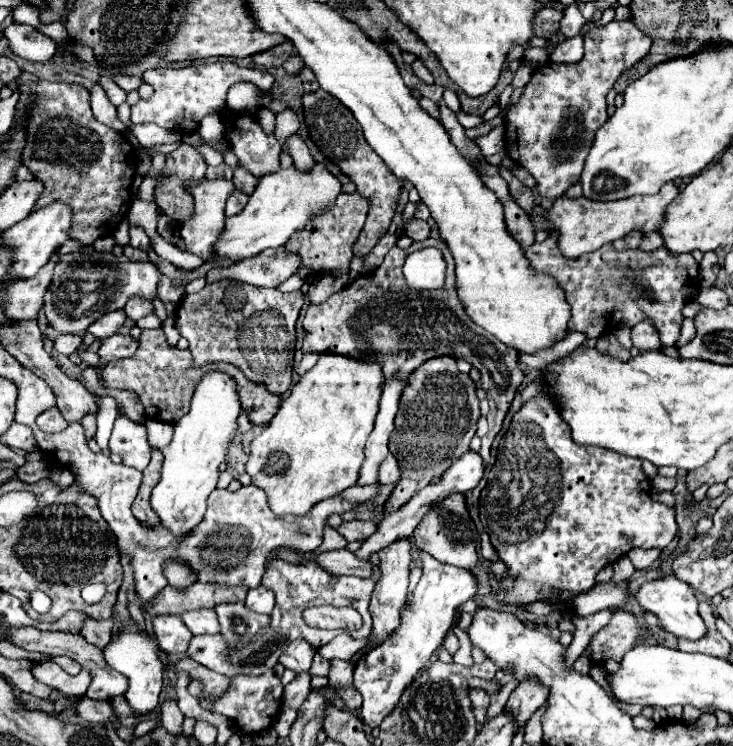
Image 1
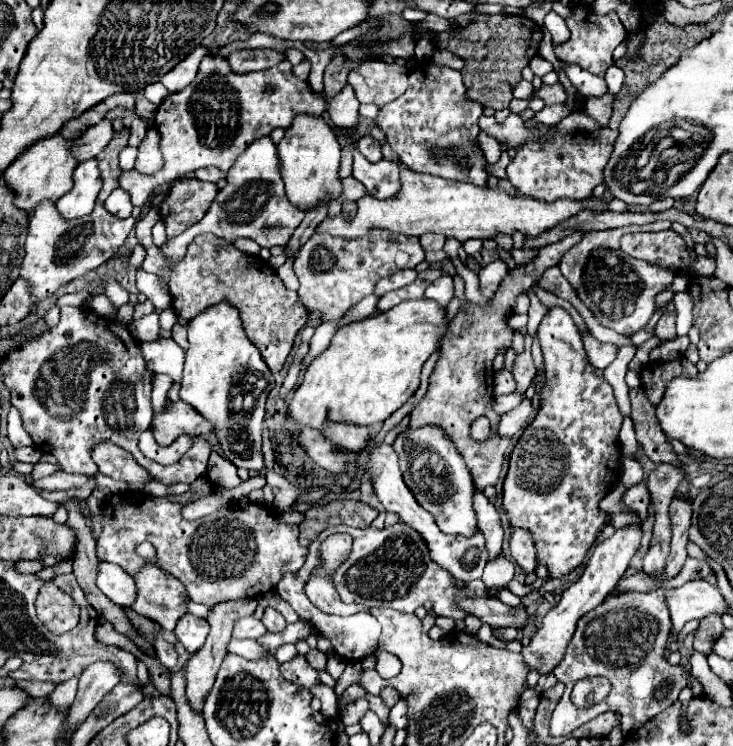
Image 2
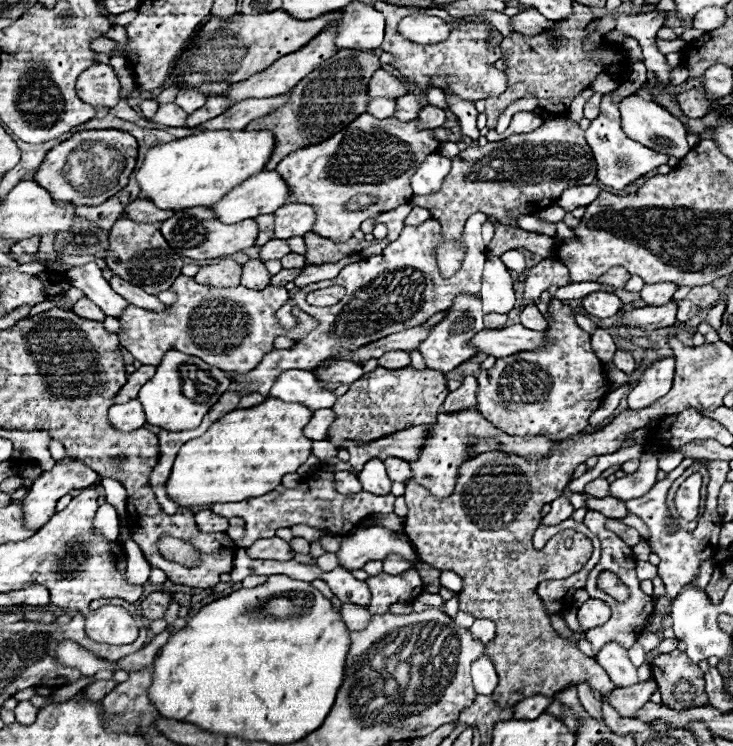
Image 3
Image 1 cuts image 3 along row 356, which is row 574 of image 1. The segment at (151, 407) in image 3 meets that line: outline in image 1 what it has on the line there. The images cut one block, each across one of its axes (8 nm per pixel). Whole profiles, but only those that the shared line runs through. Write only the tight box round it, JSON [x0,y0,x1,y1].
[164,560,196,588]

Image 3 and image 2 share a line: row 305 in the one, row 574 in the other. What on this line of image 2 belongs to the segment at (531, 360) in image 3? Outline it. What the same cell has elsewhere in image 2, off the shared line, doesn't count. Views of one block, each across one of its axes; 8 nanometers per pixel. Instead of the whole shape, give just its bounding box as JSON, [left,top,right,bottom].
[504,306,622,578]

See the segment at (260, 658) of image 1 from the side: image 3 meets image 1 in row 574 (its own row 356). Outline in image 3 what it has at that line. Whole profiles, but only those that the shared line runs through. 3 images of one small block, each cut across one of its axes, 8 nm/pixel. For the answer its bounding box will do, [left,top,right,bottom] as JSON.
[234,212,487,396]

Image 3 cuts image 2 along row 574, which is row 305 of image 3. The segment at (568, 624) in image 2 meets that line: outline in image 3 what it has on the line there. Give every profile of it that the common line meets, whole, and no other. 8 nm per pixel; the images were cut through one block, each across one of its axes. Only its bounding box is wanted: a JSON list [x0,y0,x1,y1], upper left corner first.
[582,292,624,318]

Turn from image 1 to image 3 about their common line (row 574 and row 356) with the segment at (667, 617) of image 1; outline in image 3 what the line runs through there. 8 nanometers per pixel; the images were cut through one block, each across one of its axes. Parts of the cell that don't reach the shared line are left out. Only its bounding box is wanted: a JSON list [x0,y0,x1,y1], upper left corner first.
[628,358,676,410]

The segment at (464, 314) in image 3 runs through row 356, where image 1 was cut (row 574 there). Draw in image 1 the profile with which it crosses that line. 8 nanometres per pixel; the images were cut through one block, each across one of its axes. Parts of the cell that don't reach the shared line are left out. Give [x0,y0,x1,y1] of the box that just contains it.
[354,552,478,728]

